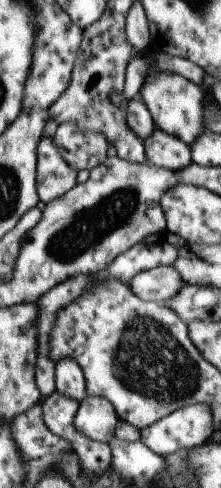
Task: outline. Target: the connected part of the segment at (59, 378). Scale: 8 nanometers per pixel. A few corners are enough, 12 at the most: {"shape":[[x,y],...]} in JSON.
{"shape":[[73,358],[54,363],[59,394],[80,403],[84,376]]}

